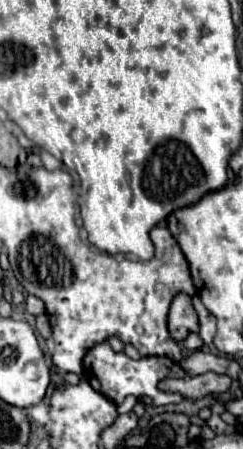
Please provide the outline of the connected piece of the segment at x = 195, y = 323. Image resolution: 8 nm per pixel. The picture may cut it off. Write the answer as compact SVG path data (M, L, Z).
M177 294L170 306L167 325L169 333L177 343L183 343L189 333L199 331L199 319L190 296Z

